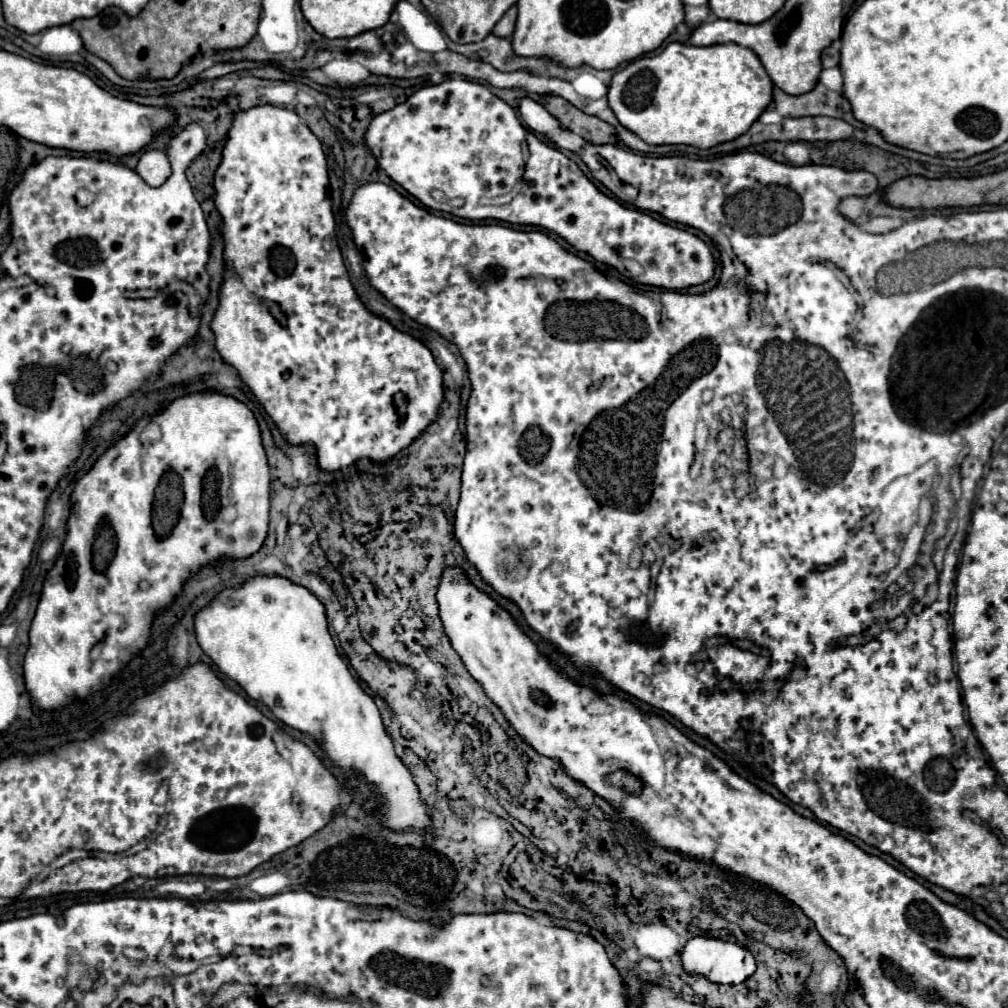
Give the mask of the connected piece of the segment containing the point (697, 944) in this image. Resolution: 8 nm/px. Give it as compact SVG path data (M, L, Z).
M693 937L681 951L687 973L705 975L713 983L743 983L755 973L753 955L729 941Z

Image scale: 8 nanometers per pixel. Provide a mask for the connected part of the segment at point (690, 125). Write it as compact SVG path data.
M669 43L661 53L639 57L617 71L611 79L607 99L619 123L649 145L683 143L697 149L709 149L743 135L767 109L767 105L771 103L771 93L773 83L759 57L743 45L717 43L695 47L689 43Z

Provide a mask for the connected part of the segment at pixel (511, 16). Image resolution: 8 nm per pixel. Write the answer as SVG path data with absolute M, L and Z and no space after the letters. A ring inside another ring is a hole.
M513 5L511 9L507 9L507 13L499 19L499 23L495 25L495 29L493 29L493 33L497 35L497 37L511 37L513 35L513 31L515 31L515 21L517 21L517 7Z

